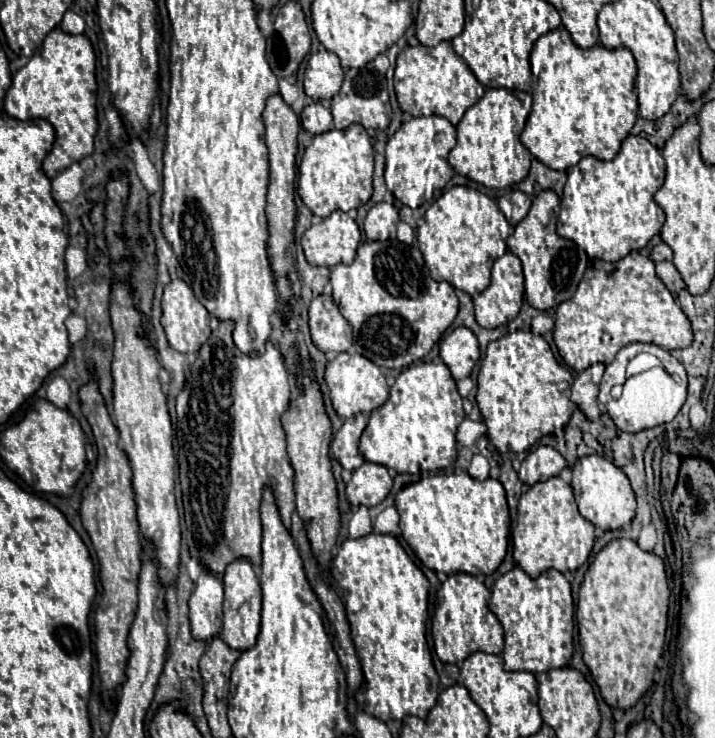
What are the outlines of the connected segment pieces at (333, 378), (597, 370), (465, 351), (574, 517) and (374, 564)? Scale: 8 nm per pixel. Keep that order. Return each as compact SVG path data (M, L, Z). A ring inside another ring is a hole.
M349 352L337 354L327 364L325 380L327 380L329 392L331 392L333 408L341 418L349 418L349 416L353 416L357 412L371 414L375 408L385 404L385 400L389 398L389 388L387 388L385 376L381 374L379 366L373 364L369 358L365 358L361 354L349 354Z
M605 364L589 366L575 378L571 388L571 400L579 406L579 410L589 420L597 420L597 416L601 416L597 406L597 394L599 394L599 382L601 382L603 370L605 370Z
M465 326L455 328L441 340L441 358L449 366L455 380L469 376L479 360L479 342L475 334Z
M559 476L549 478L547 482L529 486L529 490L519 498L517 521L511 532L514 561L529 576L539 576L549 568L557 568L559 572L575 572L589 558L595 540L593 532L593 524L577 510L573 488Z
M367 534L367 536L361 536L361 538L349 538L343 542L341 550L337 552L335 560L333 560L333 576L337 576L337 586L341 588L341 596L343 596L343 602L345 602L345 614L347 614L347 620L351 624L351 638L355 642L355 648L357 648L357 656L359 656L359 662L361 662L361 668L363 668L363 684L361 688L357 690L357 704L363 712L383 720L383 722L389 722L389 720L399 720L399 718L405 718L405 716L419 716L419 718L425 718L429 708L433 708L433 704L437 702L437 696L439 696L439 676L435 672L435 666L433 666L433 658L431 658L431 650L427 646L427 594L429 594L429 580L425 578L425 574L415 566L415 562L409 558L409 554L403 550L403 546L397 542L395 536L391 534Z

